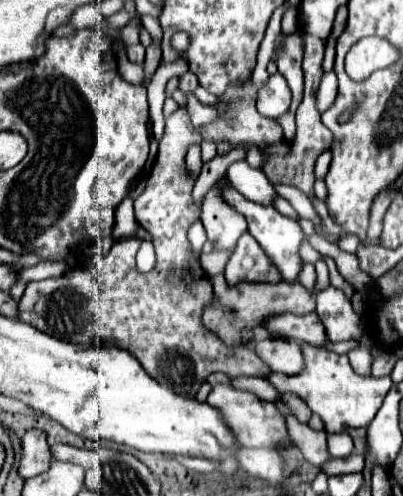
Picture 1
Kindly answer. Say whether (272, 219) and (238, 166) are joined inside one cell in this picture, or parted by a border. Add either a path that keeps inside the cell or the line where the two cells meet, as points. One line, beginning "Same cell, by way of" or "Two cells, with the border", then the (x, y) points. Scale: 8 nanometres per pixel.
Two cells, with the border (225, 179), (237, 191), (239, 191), (241, 195), (247, 197), (247, 199), (255, 201), (255, 203), (262, 203), (263, 205), (273, 205)

